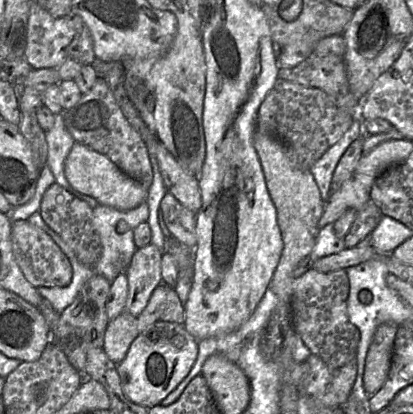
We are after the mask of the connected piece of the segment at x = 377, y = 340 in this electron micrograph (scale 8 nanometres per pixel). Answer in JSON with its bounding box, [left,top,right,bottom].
[363,324,397,396]

